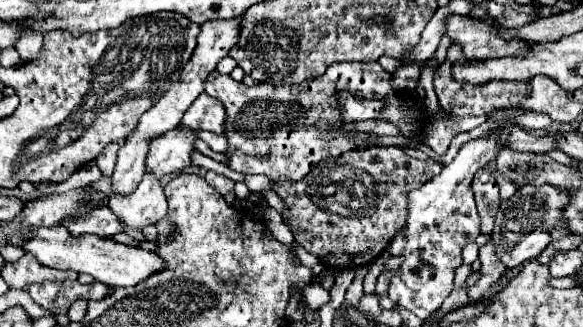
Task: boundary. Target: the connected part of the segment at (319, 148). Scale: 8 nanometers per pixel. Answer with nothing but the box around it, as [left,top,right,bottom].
[205,63,427,181]

